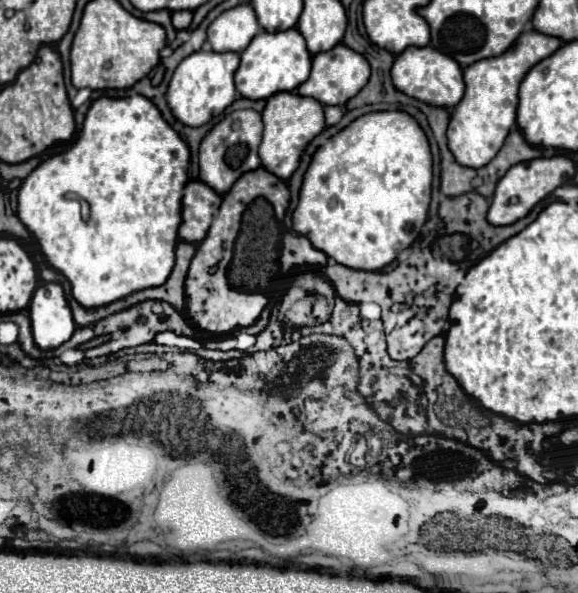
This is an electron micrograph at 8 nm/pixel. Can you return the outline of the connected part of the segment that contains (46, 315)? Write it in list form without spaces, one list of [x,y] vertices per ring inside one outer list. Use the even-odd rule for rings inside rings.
[[[42,284],[30,302],[30,322],[34,344],[40,350],[54,350],[64,344],[76,330],[72,310],[66,306],[60,284]]]

